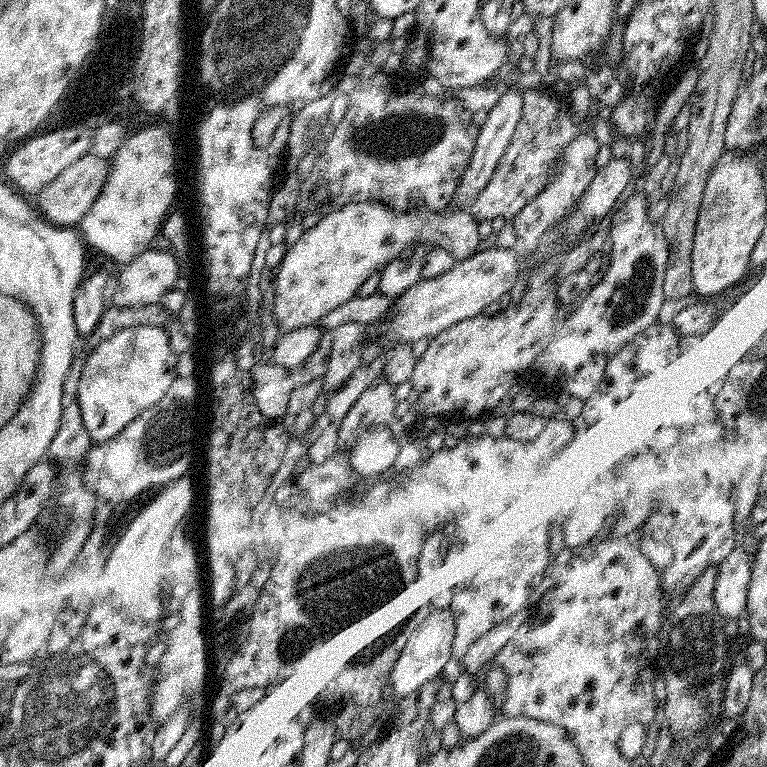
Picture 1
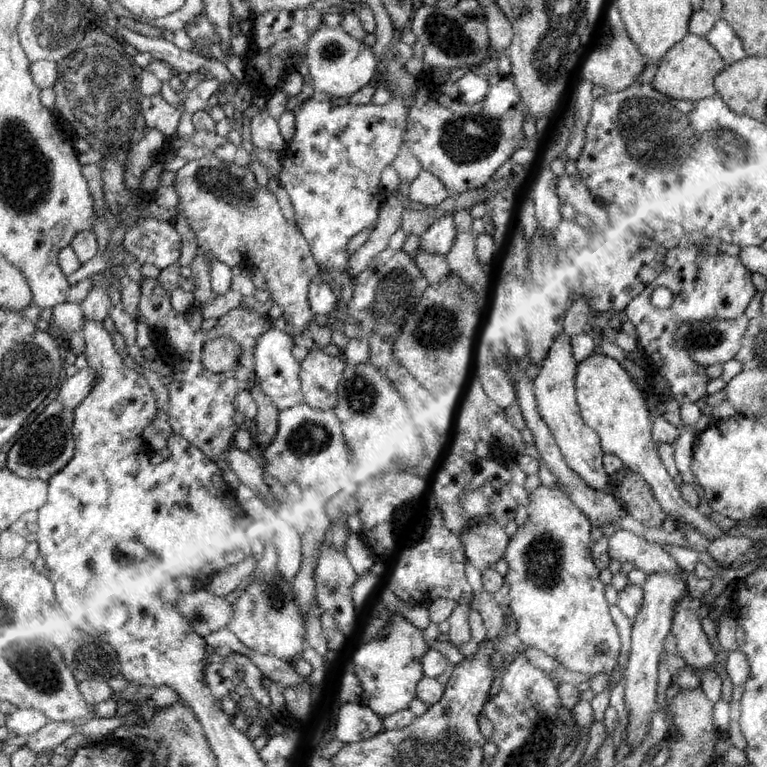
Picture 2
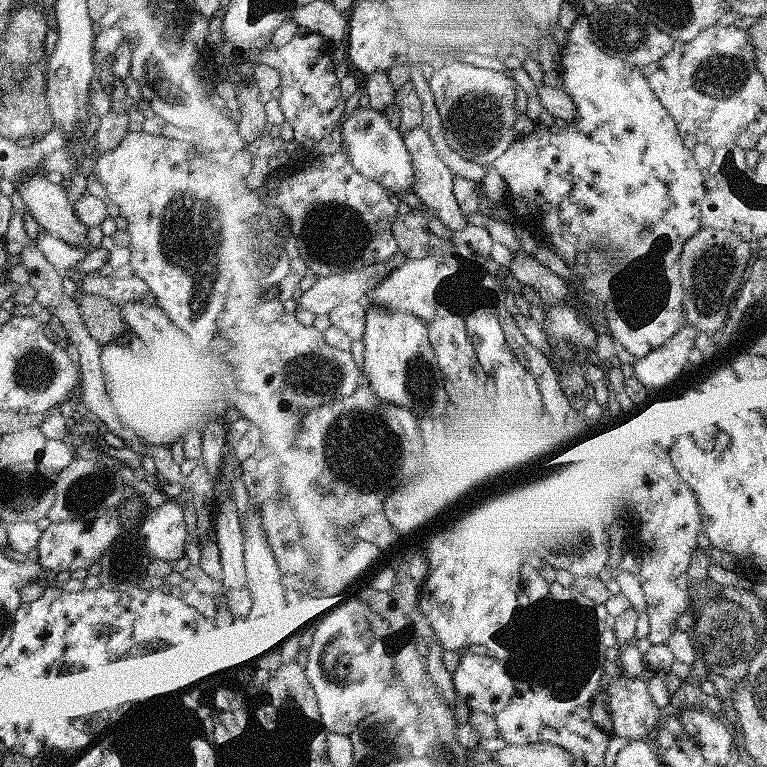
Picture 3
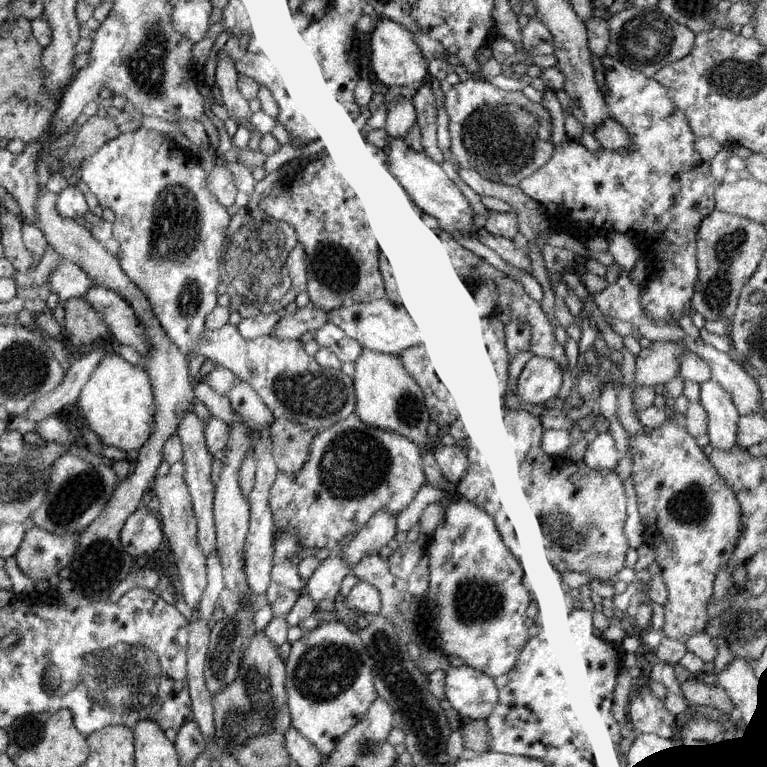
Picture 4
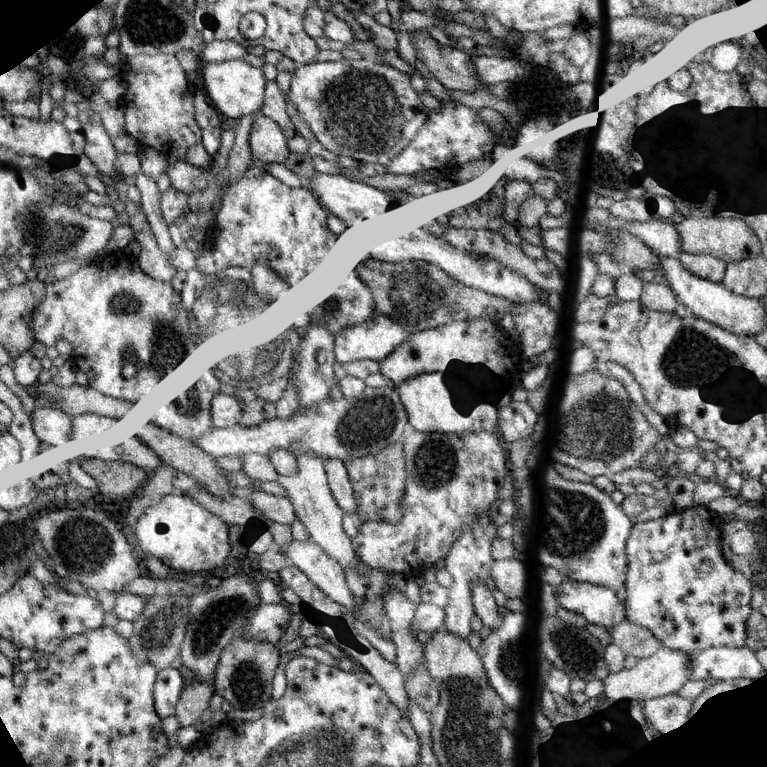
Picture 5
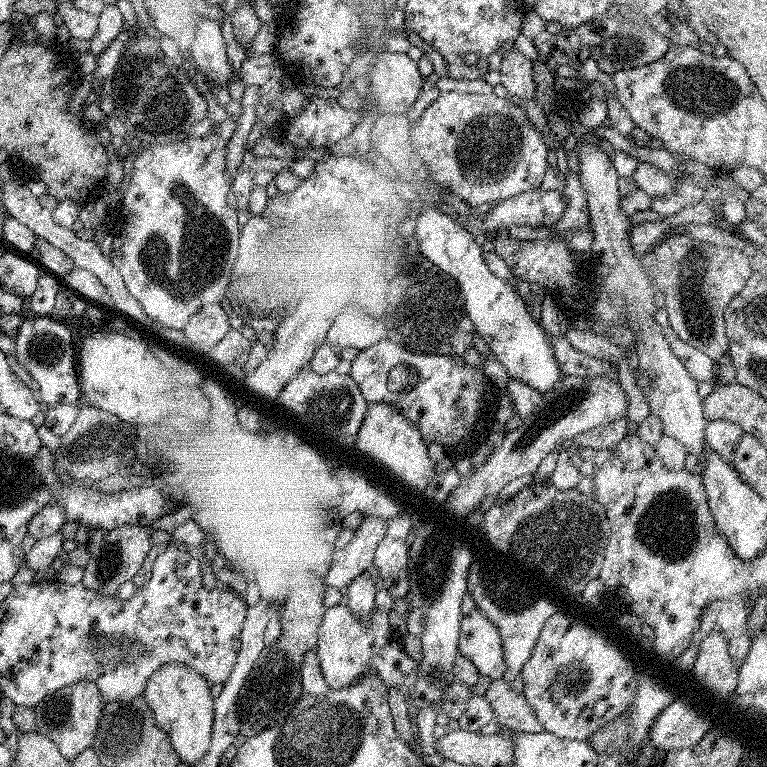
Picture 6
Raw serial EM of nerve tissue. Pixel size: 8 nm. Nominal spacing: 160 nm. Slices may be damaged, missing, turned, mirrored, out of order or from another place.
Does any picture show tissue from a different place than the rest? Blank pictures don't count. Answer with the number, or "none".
1

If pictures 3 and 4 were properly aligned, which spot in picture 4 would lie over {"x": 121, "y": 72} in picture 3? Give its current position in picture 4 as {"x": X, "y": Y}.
{"x": 107, "y": 75}

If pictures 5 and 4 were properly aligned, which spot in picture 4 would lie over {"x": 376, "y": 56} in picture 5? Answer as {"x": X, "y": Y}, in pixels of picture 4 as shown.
{"x": 540, "y": 93}

